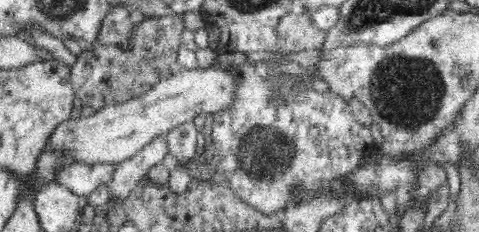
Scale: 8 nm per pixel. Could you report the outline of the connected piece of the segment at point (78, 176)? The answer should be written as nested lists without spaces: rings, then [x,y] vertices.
[[[76,162],[64,171],[60,171],[56,182],[67,187],[72,193],[85,198],[94,193],[100,185],[110,185],[118,166],[119,164],[114,163],[89,165]]]

